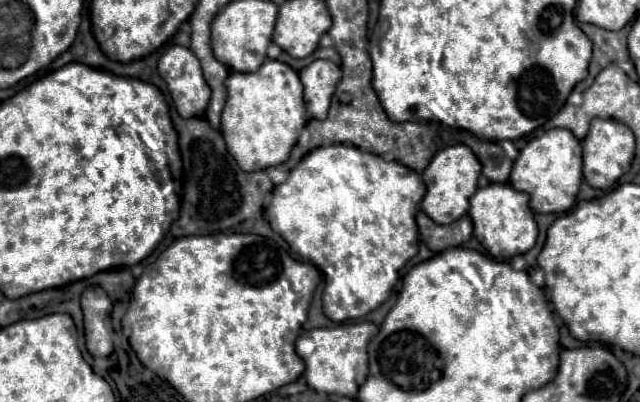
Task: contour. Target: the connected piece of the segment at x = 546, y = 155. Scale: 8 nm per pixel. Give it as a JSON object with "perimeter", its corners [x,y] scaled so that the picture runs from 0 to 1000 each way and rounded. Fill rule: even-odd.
{"perimeter":[[[861,321],[848,341],[836,341],[814,371],[802,405],[795,455],[827,485],[836,530],[883,530],[895,515],[908,460],[908,356],[889,321]]]}

